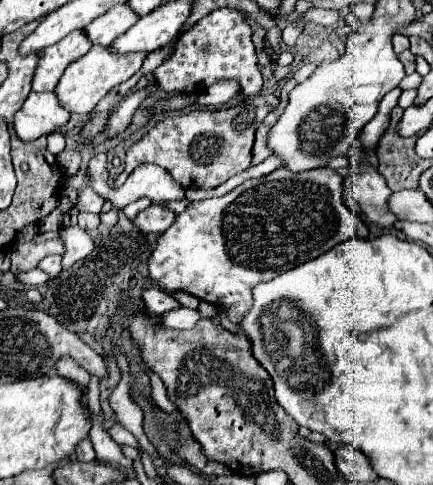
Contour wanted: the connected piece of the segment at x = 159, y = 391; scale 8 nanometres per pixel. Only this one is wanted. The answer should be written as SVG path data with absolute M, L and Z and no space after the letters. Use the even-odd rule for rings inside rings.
M147 369L147 375L149 375L149 381L151 381L151 397L153 397L153 401L155 401L163 411L167 411L167 413L177 413L175 405L167 399L167 393L165 393L165 387L163 387L159 375L153 373L153 371L149 371L149 369Z

